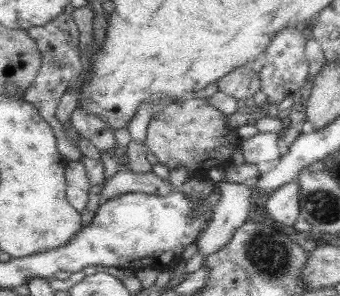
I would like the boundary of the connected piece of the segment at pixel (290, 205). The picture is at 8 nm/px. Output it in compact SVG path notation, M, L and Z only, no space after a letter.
M296 181L284 184L266 202L265 211L269 212L276 226L289 227L300 218L300 186Z

